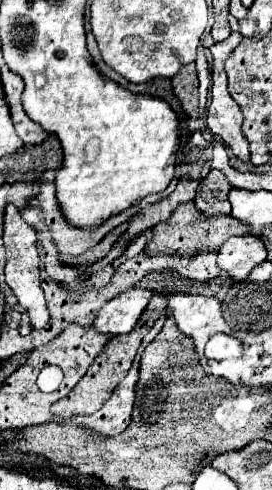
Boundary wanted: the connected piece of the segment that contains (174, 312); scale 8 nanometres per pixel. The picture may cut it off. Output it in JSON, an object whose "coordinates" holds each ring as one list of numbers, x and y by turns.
{"coordinates":[[188,292,168,294,166,298,168,298,166,314,170,318,174,318,178,330,182,334,188,334,194,338,198,360,204,366,204,370,208,374,224,376,224,372,218,372,218,362,208,360,204,356,204,346,214,334,218,334,218,332,232,334,232,328,222,318,220,300,214,296,206,298,206,296,196,296,196,294,188,294]]}

